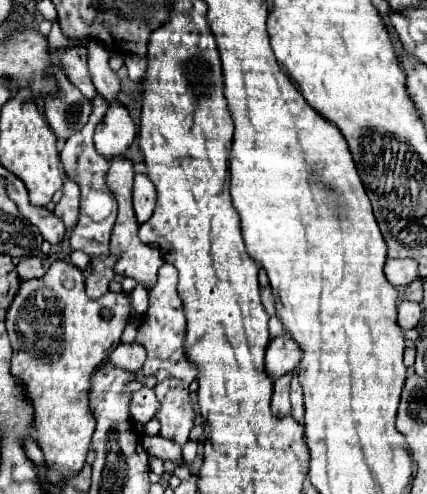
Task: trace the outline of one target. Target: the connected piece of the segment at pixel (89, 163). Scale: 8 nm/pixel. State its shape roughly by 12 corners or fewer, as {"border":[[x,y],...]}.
{"border":[[92,101],[82,133],[72,135],[60,153],[64,175],[82,195],[108,191],[108,161],[92,143],[94,127],[108,103]]}

